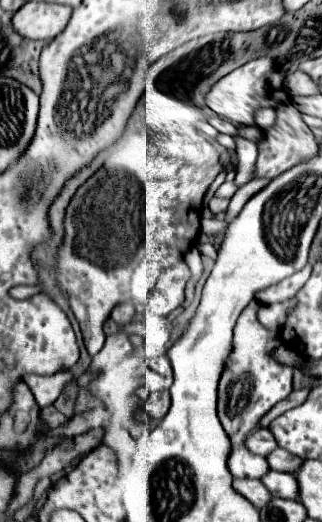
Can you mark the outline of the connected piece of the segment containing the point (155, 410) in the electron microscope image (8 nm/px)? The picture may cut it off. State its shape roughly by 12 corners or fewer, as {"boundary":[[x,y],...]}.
{"boundary":[[150,392],[144,410],[152,418],[168,412],[170,394]]}

